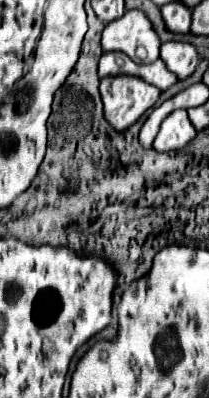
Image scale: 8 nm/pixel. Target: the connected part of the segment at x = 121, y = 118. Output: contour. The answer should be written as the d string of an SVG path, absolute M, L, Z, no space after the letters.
M107 76L101 80L101 98L105 118L115 130L127 130L159 100L161 90L149 86L143 78Z

